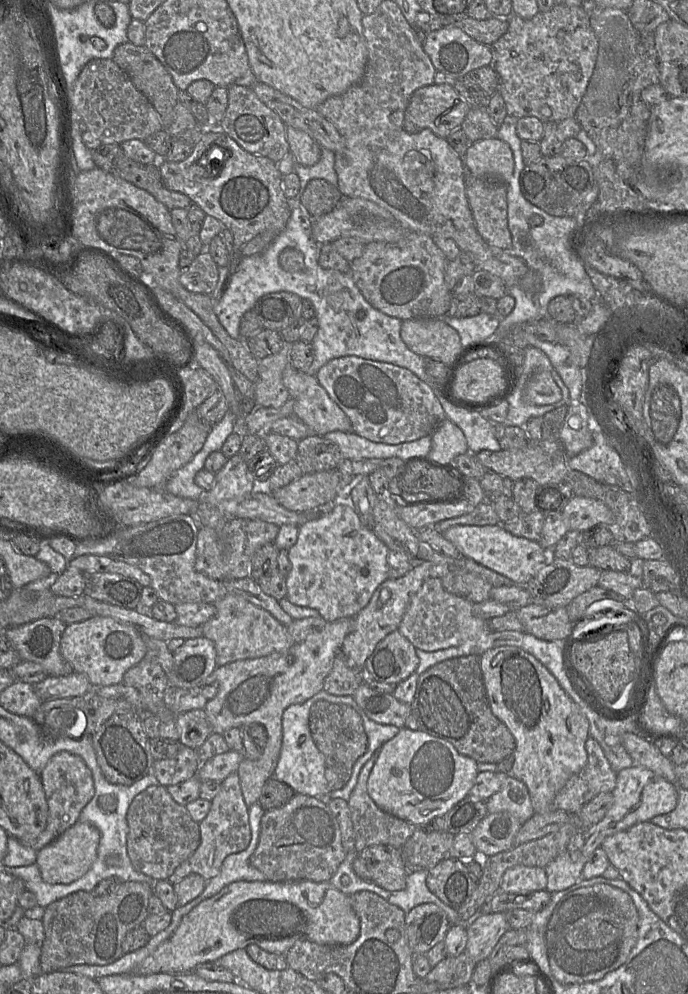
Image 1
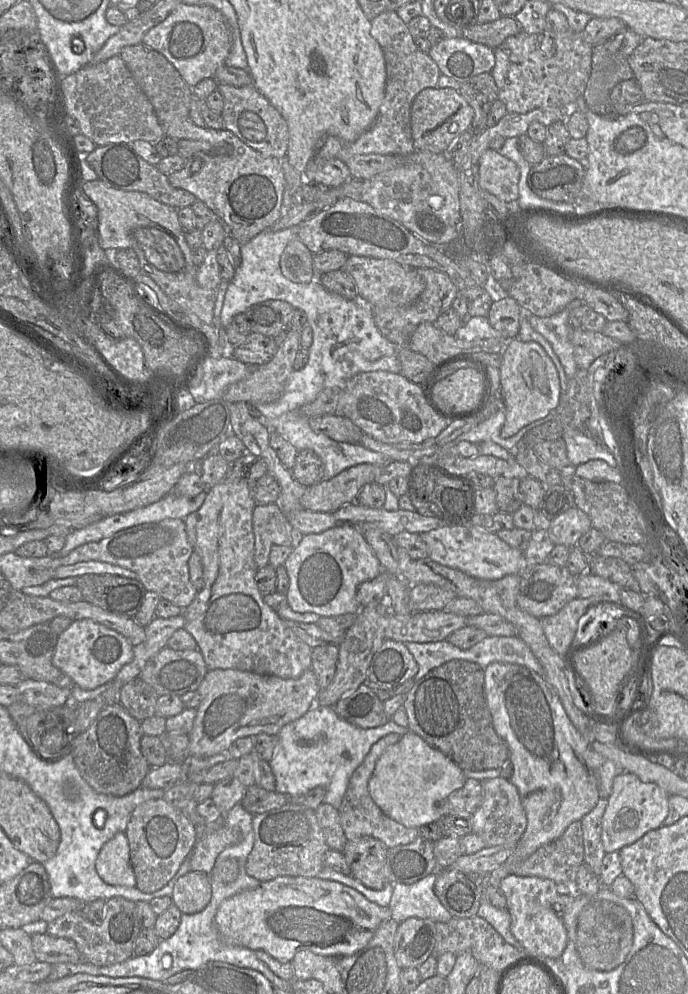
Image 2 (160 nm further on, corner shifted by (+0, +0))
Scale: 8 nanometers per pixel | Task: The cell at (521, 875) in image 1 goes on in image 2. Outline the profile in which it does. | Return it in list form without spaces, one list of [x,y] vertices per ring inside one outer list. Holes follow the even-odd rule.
[[[510,874],[500,882],[500,890],[507,900],[511,916],[511,932],[521,944],[524,954],[545,961],[559,958],[568,943],[568,934],[561,916],[552,909],[558,892],[556,883],[550,879]]]

